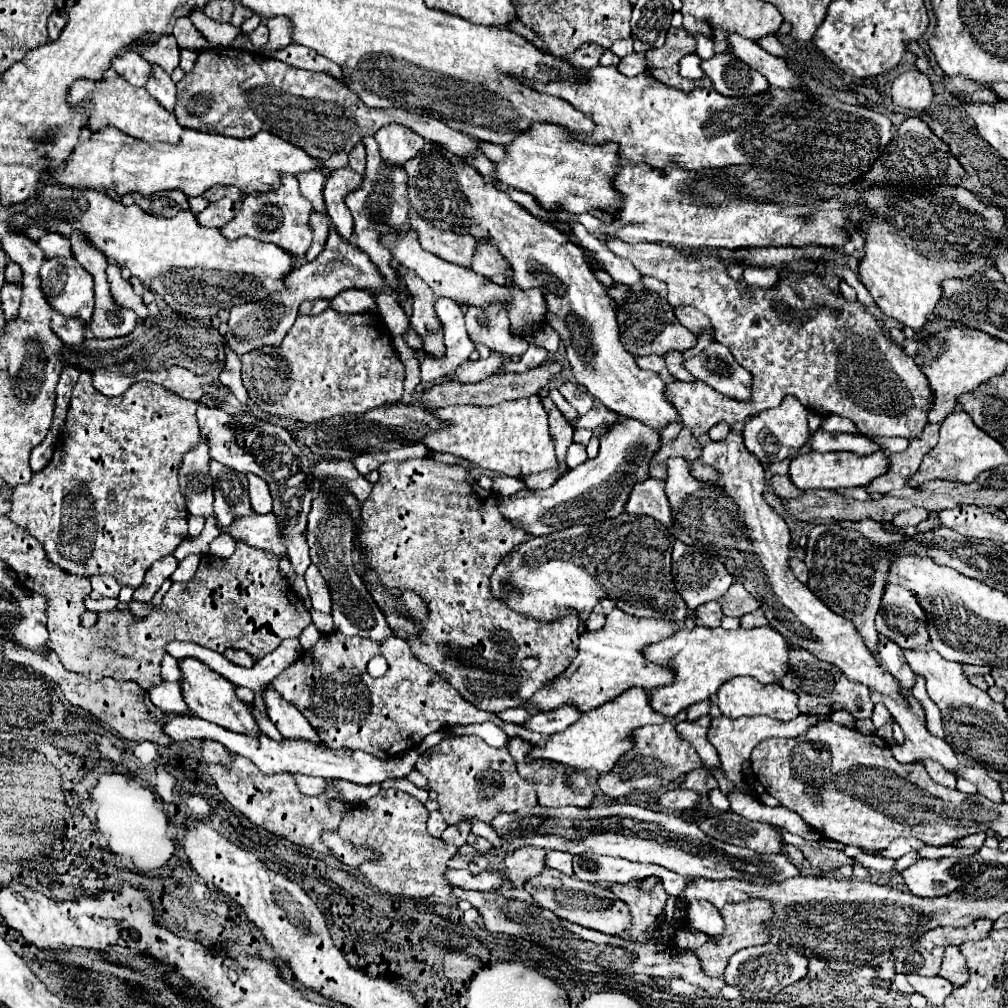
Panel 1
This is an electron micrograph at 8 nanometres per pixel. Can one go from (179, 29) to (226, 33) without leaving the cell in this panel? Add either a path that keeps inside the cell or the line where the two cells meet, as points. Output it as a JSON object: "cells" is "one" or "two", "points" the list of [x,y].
{"cells":"two","points":[[189,17],[191,23],[194,24],[194,26],[202,33],[202,36],[204,36],[204,38],[209,42],[209,47]]}

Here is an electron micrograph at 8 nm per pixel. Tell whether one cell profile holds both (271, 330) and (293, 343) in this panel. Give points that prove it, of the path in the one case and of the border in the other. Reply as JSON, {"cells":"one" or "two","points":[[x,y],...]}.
{"cells":"two","points":[[239,356],[256,351],[257,349],[270,347],[271,345],[278,345],[284,340],[290,328],[294,325],[299,313]]}

